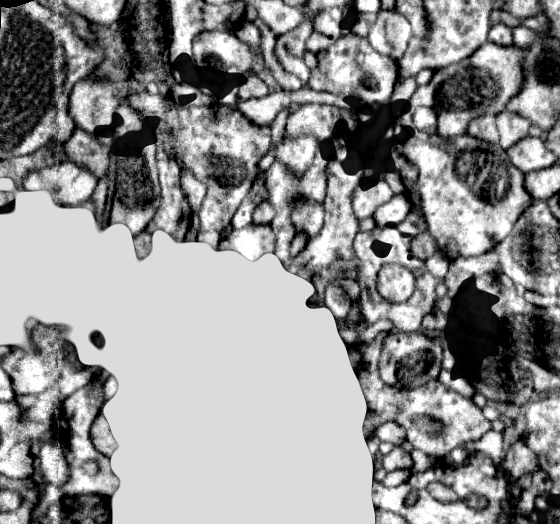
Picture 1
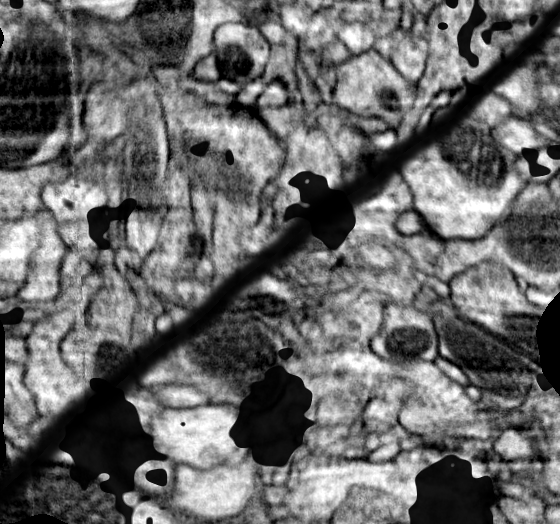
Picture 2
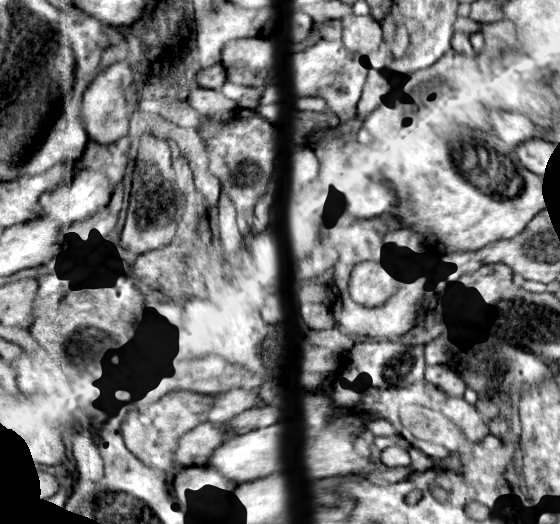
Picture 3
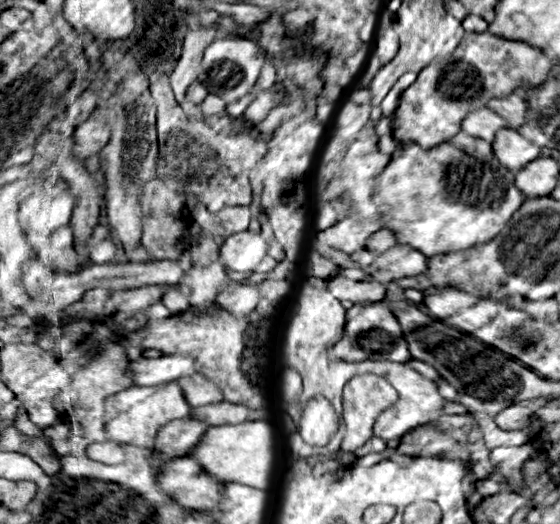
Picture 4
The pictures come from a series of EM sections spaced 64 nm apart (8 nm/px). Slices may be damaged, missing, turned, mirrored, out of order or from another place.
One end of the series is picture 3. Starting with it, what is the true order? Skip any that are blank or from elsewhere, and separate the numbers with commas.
3, 1, 2, 4

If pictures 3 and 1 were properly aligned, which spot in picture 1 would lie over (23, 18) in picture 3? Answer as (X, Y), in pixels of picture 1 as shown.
(19, 19)

